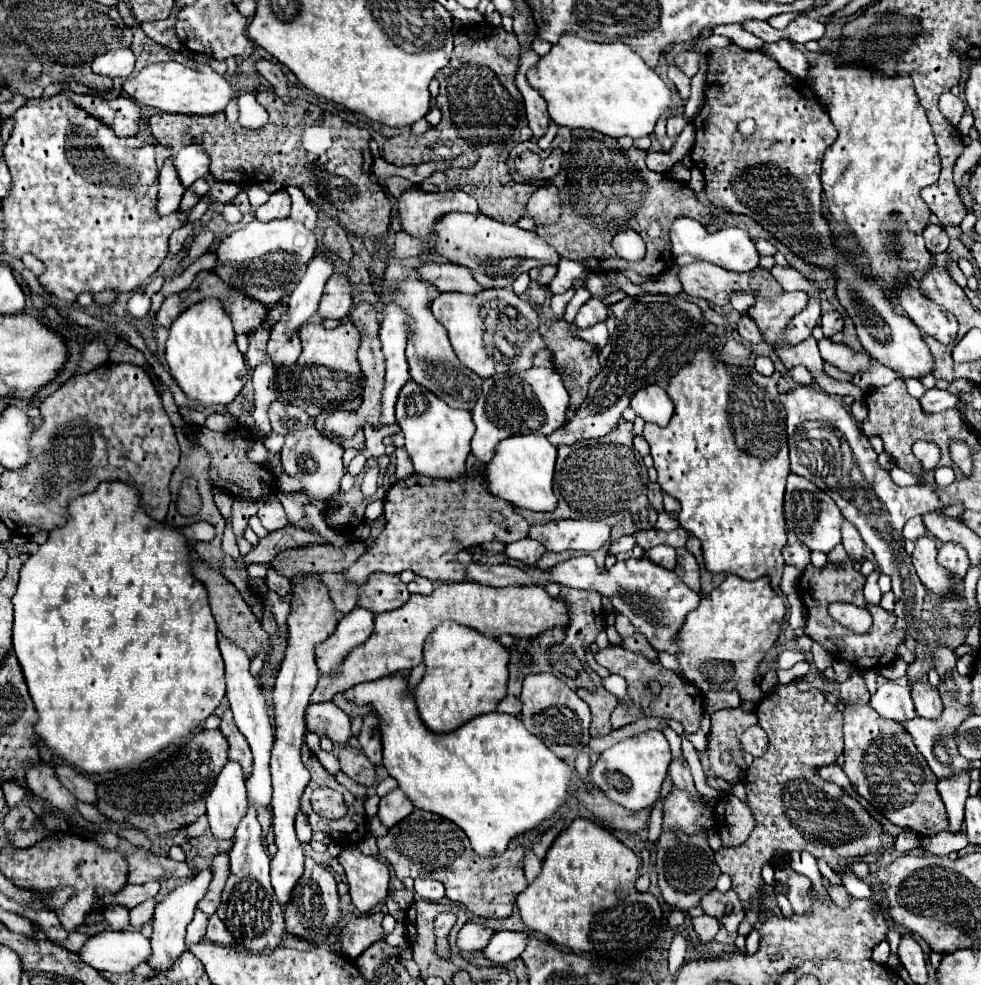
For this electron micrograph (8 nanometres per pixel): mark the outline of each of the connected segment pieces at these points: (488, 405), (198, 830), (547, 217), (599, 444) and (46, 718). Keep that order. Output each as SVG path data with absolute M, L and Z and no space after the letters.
M531 366L521 372L505 372L491 376L483 382L483 394L473 408L473 422L477 432L471 440L471 452L483 464L495 454L495 446L517 434L551 434L565 424L565 412L569 406L569 394L561 382L561 376L553 368Z
M201 816L195 824L187 826L187 838L197 838L201 836L205 830L209 828L209 822L207 822L207 816Z
M553 186L539 188L527 202L523 216L529 216L535 220L535 226L553 224L559 218L559 198L557 190Z
M621 422L613 432L609 432L603 438L597 440L583 440L571 446L557 446L557 468L555 468L555 480L553 480L553 490L559 500L557 508L553 512L531 512L517 508L519 514L523 514L529 524L547 524L553 520L579 520L579 518L589 518L589 520L603 520L613 524L613 540L617 540L623 534L633 534L635 528L653 528L657 522L657 512L649 504L645 492L647 492L647 466L643 464L643 456L635 450L633 446L633 434L631 434L631 422Z
M103 482L97 492L75 498L67 512L67 524L49 532L49 540L39 546L35 554L21 566L19 586L13 596L15 620L13 620L13 650L21 664L31 700L39 714L35 722L35 734L39 740L55 752L67 766L75 768L85 776L105 774L129 764L141 764L149 758L155 758L161 750L171 744L179 744L187 738L201 720L207 720L225 696L225 678L223 678L223 660L217 648L217 624L213 620L207 590L191 574L187 558L187 540L169 526L161 526L151 520L139 506L139 496L135 488L129 488L121 482Z

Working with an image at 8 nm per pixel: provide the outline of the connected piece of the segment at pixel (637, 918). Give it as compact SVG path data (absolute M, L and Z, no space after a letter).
M577 818L549 848L543 860L543 870L535 882L517 896L521 920L529 930L543 934L553 944L569 948L571 952L585 954L597 962L605 960L607 966L629 966L655 944L657 932L665 932L667 928L657 898L651 892L639 892L635 888L637 872L639 858L633 854L633 850L591 820Z

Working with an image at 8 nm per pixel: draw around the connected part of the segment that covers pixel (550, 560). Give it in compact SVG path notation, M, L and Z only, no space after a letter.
M563 551L561 553L553 553L553 552L545 552L543 556L541 556L541 560L535 564L537 568L541 568L541 570L549 570L549 568L553 568L555 564L561 564L561 562L565 562L567 560L568 556L580 556L582 555L582 552L572 552L572 551Z

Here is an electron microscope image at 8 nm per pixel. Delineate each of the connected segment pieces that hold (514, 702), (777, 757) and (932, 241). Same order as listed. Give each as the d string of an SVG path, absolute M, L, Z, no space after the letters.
M505 696L499 704L497 704L497 712L505 712L505 714L513 714L517 716L521 712L521 700L517 696Z
M805 678L779 684L755 710L759 726L769 736L769 750L761 758L755 758L745 772L747 802L757 826L741 846L719 848L715 852L721 872L731 876L731 888L739 894L745 908L749 908L739 926L739 934L743 936L769 914L763 904L765 884L761 880L761 868L765 864L775 866L777 858L785 860L785 856L793 852L809 852L817 860L823 858L839 872L847 870L853 860L875 852L887 852L895 846L895 838L887 834L855 798L837 784L819 778L819 768L835 764L837 756L843 752L841 714L817 688L799 690L799 682L805 682Z
M929 224L929 226L925 228L923 236L925 236L927 248L929 248L931 254L941 254L941 252L945 252L947 246L949 246L949 236L947 236L947 232L943 230L943 226L939 226L939 224Z

